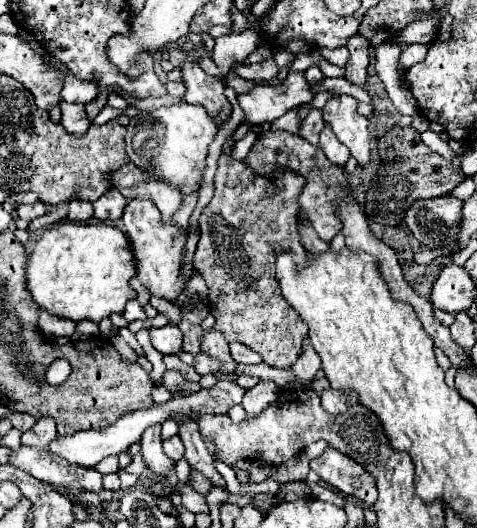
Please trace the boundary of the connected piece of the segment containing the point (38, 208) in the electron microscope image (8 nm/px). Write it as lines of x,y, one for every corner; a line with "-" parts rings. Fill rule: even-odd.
34,202
34,204
30,204
30,206
18,206
18,208
16,208
18,216
24,218
24,220
38,218
38,216
46,214
46,210
48,210
48,208
46,208
46,204
42,204
42,202

